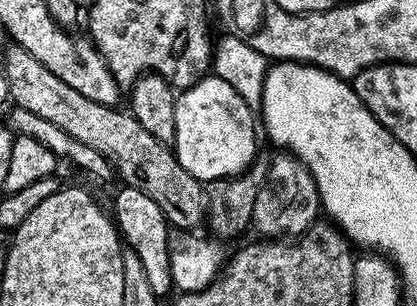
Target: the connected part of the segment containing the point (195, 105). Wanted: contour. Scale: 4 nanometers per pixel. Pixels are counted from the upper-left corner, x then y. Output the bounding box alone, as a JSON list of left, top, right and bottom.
[174,73,258,181]

